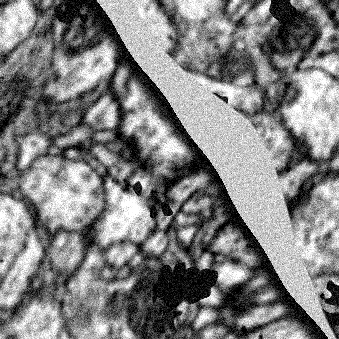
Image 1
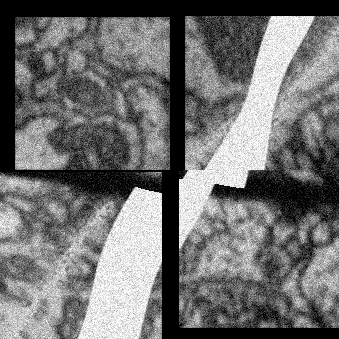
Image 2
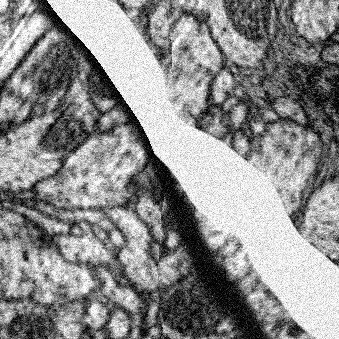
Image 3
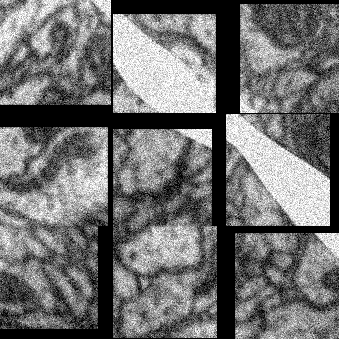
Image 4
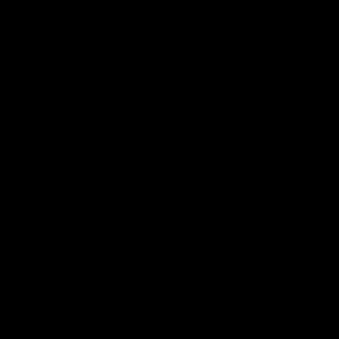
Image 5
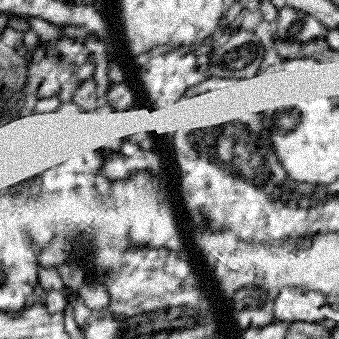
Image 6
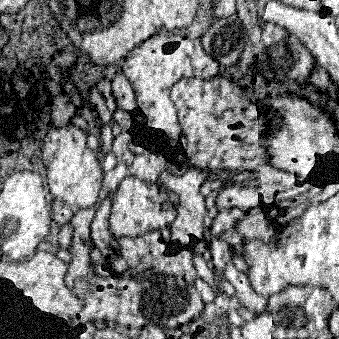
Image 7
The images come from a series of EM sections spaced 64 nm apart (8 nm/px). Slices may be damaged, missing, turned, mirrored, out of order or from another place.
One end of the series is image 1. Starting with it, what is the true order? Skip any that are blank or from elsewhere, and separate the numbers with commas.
1, 3, 7, 4, 6, 2

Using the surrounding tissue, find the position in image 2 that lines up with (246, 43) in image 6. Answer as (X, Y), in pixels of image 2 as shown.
(79, 78)

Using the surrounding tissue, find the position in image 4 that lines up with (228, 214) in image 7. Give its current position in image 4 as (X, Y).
(58, 242)

